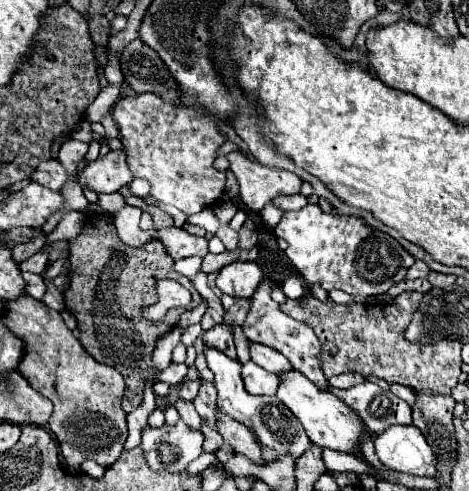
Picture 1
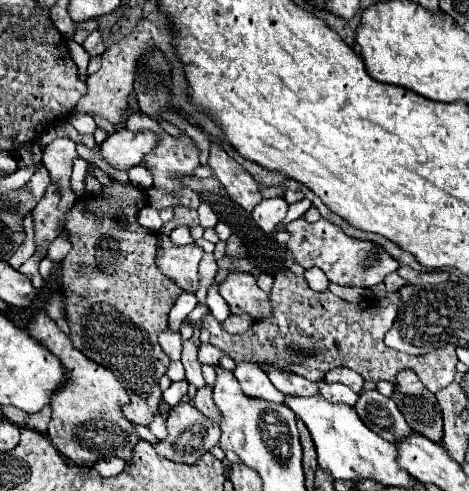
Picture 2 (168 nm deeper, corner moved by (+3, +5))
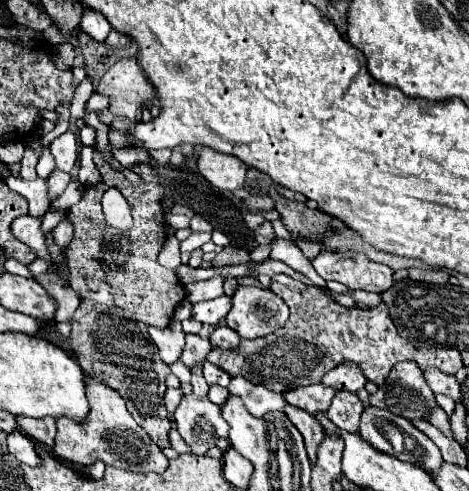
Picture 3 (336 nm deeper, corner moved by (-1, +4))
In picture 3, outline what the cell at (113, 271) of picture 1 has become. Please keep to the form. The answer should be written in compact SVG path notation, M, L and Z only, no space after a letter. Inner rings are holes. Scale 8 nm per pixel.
M97 149L93 153L93 161L103 181L99 185L85 187L81 201L67 211L67 217L75 227L73 239L65 247L69 285L81 299L75 315L71 317L71 345L83 371L93 379L111 385L111 389L129 403L127 411L153 439L153 443L165 449L171 447L171 421L163 405L163 395L165 377L171 369L161 361L157 347L149 341L147 327L153 325L165 329L175 307L185 299L185 289L179 285L175 271L157 263L157 253L165 243L161 211L165 191L157 173L145 163L131 167L131 171L141 179L141 185L131 185L123 171L107 163ZM109 187L119 189L133 209L133 227L129 231L119 231L105 223L101 211L101 189Z

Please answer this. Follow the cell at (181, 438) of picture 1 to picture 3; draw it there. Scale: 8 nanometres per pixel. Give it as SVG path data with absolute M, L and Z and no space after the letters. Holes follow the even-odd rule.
M185 395L173 413L175 427L193 449L195 455L205 455L219 437L227 437L229 425L221 417L221 409L207 397Z

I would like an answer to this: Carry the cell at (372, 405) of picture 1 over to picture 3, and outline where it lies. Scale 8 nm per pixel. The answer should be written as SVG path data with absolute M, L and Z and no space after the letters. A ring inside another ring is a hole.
M367 407L361 415L361 427L359 427L359 433L365 441L369 441L369 445L373 445L377 451L381 453L389 453L393 457L397 457L399 461L407 461L407 463L413 463L413 465L419 465L423 467L429 475L437 473L437 469L441 467L443 463L443 457L441 457L441 451L437 449L437 445L427 437L423 435L419 429L415 429L407 419L395 415L395 413L389 413L385 409L377 409L377 407ZM415 449L421 449L419 455L415 455Z

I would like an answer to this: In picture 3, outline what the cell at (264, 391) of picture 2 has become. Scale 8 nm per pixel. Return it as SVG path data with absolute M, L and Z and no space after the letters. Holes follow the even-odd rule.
M233 377L229 383L229 393L243 399L243 405L253 417L263 417L271 411L281 411L287 403L283 401L283 395L269 391L263 385L253 385L245 377Z

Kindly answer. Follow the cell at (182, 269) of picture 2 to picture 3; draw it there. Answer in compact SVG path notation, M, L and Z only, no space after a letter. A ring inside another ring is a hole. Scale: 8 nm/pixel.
M213 277L213 279L209 279L209 281L199 281L199 283L195 283L195 285L185 285L187 299L189 299L191 303L215 299L215 297L223 295L223 281L225 281L225 277Z

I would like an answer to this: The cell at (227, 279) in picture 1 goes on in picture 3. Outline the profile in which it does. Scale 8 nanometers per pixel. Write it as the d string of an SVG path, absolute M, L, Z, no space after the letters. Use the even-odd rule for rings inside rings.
M237 287L233 295L233 307L227 313L227 325L243 339L257 339L275 333L285 325L289 307L269 289Z

